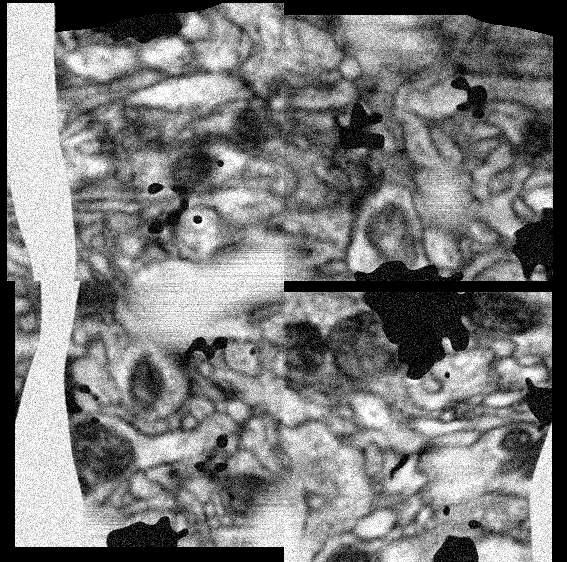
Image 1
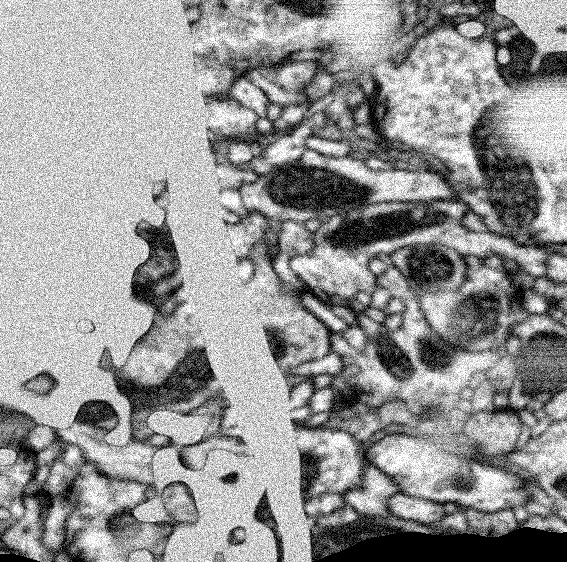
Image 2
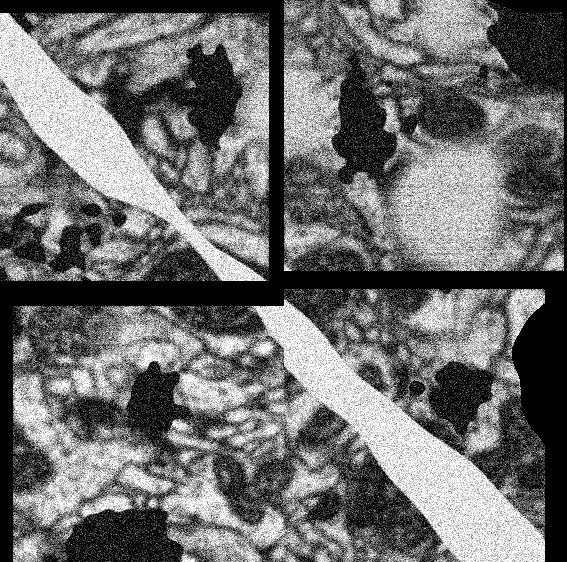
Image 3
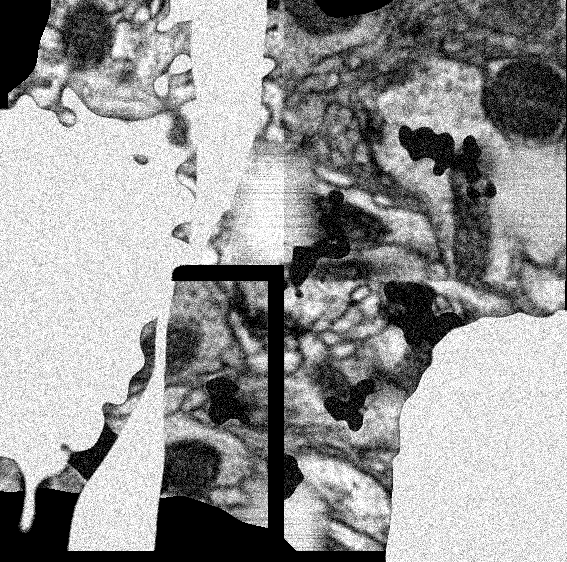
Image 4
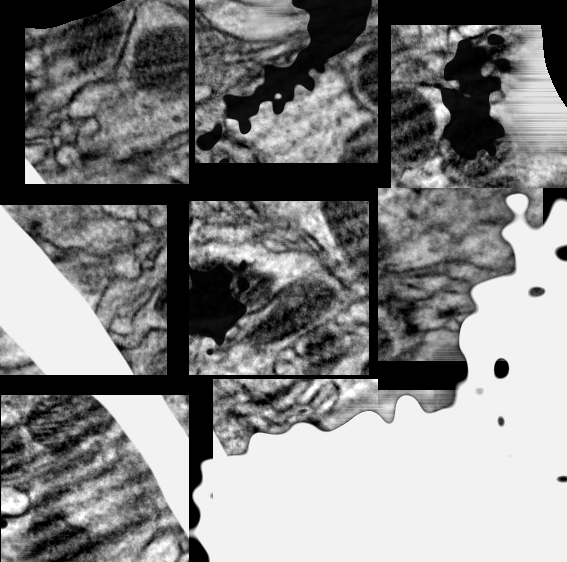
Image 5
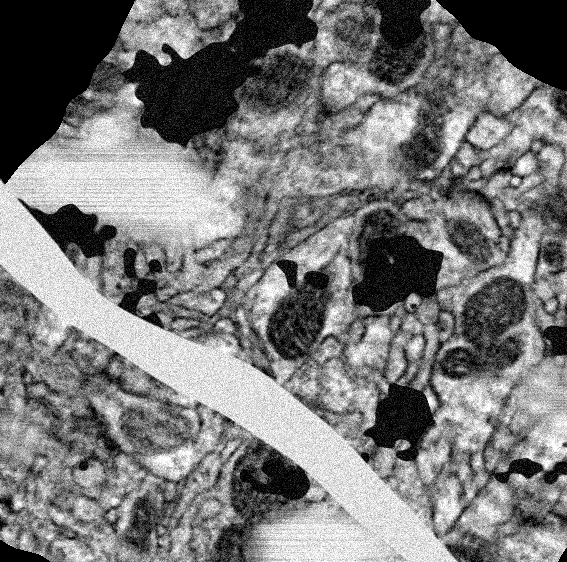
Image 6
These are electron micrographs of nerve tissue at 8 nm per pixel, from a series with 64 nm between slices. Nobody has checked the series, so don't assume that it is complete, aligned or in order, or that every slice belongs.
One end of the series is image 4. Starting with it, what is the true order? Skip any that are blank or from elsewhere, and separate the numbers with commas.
4, 2, 5, 3, 6, 1

